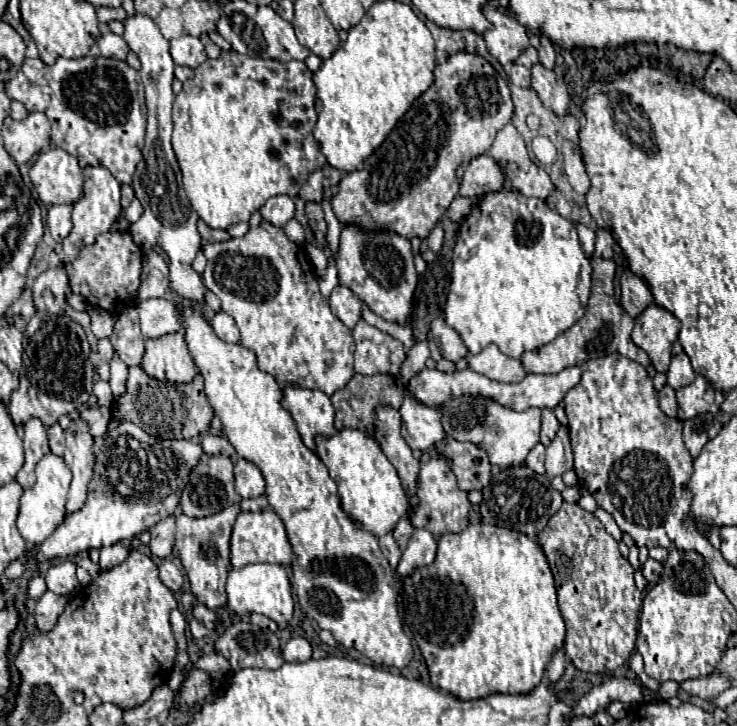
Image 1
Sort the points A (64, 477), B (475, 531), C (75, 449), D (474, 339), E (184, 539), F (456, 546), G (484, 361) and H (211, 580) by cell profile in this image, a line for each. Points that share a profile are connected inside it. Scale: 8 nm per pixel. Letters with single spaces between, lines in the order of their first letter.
A
B F
C
D
E H
G

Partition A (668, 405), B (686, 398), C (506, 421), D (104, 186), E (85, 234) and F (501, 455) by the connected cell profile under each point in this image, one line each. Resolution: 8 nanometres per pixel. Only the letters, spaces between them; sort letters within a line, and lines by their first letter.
A
B
C F
D E

